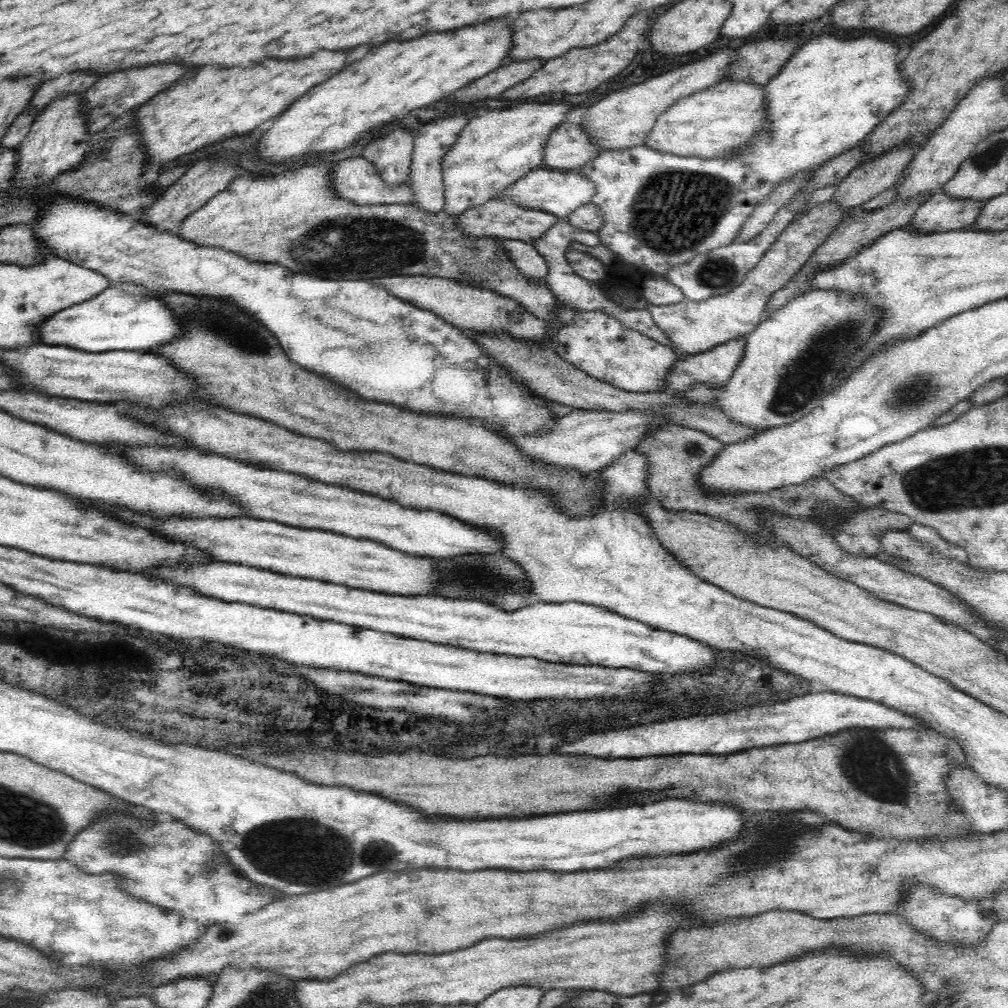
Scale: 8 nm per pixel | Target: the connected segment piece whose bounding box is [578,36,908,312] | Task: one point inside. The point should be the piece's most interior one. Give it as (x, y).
(660, 210)

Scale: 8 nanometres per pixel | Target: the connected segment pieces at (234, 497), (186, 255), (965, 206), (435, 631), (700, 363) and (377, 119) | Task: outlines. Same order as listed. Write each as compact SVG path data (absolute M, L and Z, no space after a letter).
M194 447L177 448L114 448L108 452L123 458L139 474L173 474L190 491L206 498L220 498L251 519L268 520L302 529L327 532L373 540L410 556L454 558L460 554L501 552L498 542L478 529L467 527L450 515L432 510L403 508L400 504L378 496L351 491L307 479L302 475L245 465L240 461L200 451Z
M58 198L54 202L50 202L44 210L44 215L41 216L38 222L32 224L34 231L38 233L40 239L44 239L46 247L62 257L64 260L73 261L74 264L85 266L88 269L94 269L94 272L102 273L112 284L121 285L128 289L146 291L149 293L160 294L160 292L170 292L173 290L182 294L207 294L207 296L216 298L230 298L230 301L241 305L241 308L246 309L248 313L252 313L270 332L277 337L277 341L286 353L289 359L302 368L325 375L329 380L336 381L337 384L344 385L345 388L357 393L358 396L364 397L366 400L374 401L390 401L396 405L404 405L410 409L418 411L426 411L426 413L433 413L434 411L445 413L445 416L454 416L471 421L472 423L487 422L493 426L499 426L503 430L504 438L511 436L512 433L535 433L538 429L540 431L543 426L550 420L556 420L552 417L550 409L544 405L544 401L540 396L534 397L536 394L526 387L524 383L515 380L514 377L494 377L505 375L504 370L500 365L495 364L470 337L466 337L459 328L453 327L450 323L442 320L436 316L432 311L418 308L417 305L412 305L409 302L402 301L400 297L394 296L392 293L386 292L374 280L356 280L354 278L344 278L342 280L334 280L322 276L312 277L308 274L292 273L284 267L278 266L276 263L252 263L238 255L229 254L229 252L212 249L209 247L198 247L190 242L186 242L182 238L178 238L176 232L160 232L156 228L143 226L142 223L137 222L133 216L126 216L118 214L112 210L101 210L91 204L85 202L69 202L69 198Z
M938 192L920 203L918 210L907 222L907 228L914 236L961 230L973 224L985 203L951 200L942 192Z
M228 561L214 562L206 566L194 566L186 570L180 568L162 568L148 570L146 576L158 576L157 580L170 583L171 586L186 587L198 591L212 599L224 602L239 602L274 611L291 612L300 616L311 616L320 620L331 620L350 627L366 628L387 635L416 639L434 644L464 648L467 651L490 653L491 655L510 655L515 657L534 657L547 663L594 665L606 668L629 668L645 673L680 674L694 670L708 670L716 664L714 649L706 643L680 636L664 630L652 629L647 624L628 619L615 612L608 612L594 605L565 602L545 603L544 601L506 612L488 602L464 599L447 599L424 594L424 596L398 596L384 592L372 592L370 589L348 588L342 584L330 584L329 581L310 580L305 577L286 576L285 573L270 572L254 566L233 564Z
M740 336L740 338L728 340L726 344L718 344L712 350L706 350L706 352L679 359L668 370L668 374L664 378L664 392L673 396L673 394L687 391L694 385L703 384L712 385L712 387L718 387L718 390L722 390L728 380L730 380L733 370L738 366L740 360L742 360L746 344L745 338L746 336Z
M488 20L478 28L462 28L462 32L446 32L446 36L422 36L422 40L390 42L374 48L362 60L296 100L260 138L260 158L284 164L314 152L338 152L364 132L390 122L390 118L438 102L498 68L498 60L506 56L506 44L510 44L506 28L510 26L502 26L500 20Z

